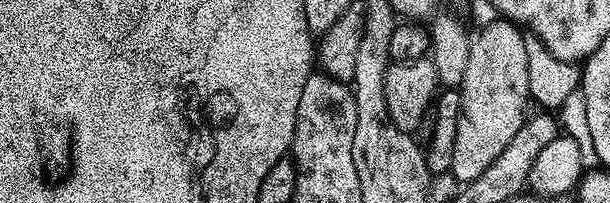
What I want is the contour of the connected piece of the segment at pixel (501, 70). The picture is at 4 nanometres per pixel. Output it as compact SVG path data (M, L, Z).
M498 18L492 23L484 25L481 32L469 41L470 57L467 60L467 70L464 71L463 80L459 91L461 94L461 113L455 130L455 154L451 154L451 166L449 172L458 180L458 185L464 186L471 183L499 154L507 147L507 142L519 134L519 130L525 125L527 111L525 104L529 99L529 71L527 70L527 46L522 31L510 21Z

